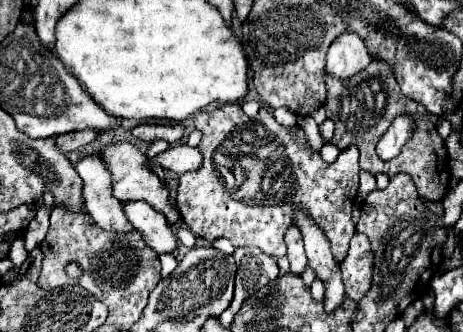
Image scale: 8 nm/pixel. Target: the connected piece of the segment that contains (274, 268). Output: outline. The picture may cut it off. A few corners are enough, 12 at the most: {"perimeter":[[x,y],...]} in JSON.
{"perimeter":[[236,248],[236,312],[280,276],[272,256]]}

